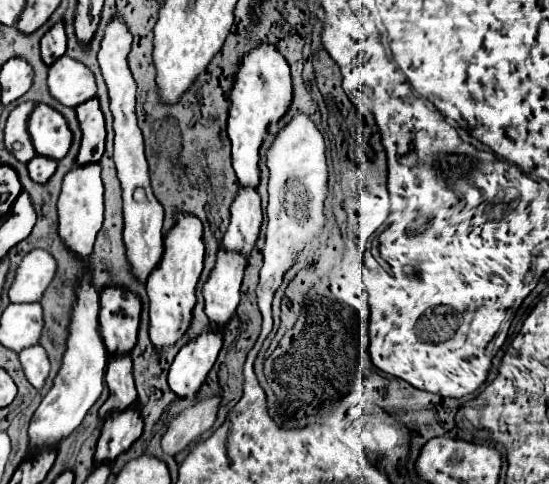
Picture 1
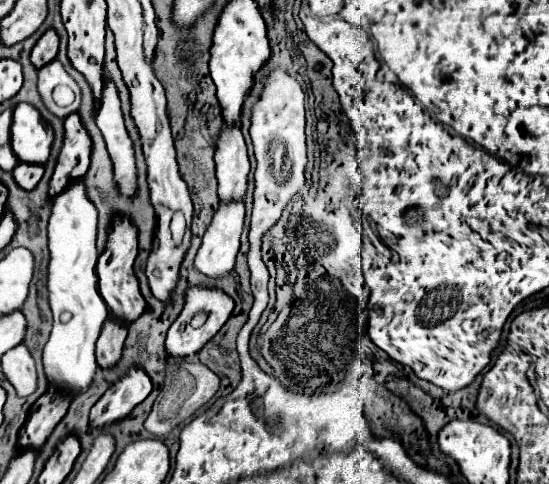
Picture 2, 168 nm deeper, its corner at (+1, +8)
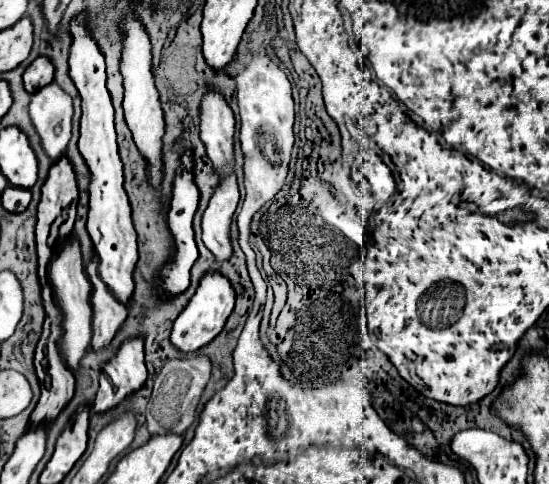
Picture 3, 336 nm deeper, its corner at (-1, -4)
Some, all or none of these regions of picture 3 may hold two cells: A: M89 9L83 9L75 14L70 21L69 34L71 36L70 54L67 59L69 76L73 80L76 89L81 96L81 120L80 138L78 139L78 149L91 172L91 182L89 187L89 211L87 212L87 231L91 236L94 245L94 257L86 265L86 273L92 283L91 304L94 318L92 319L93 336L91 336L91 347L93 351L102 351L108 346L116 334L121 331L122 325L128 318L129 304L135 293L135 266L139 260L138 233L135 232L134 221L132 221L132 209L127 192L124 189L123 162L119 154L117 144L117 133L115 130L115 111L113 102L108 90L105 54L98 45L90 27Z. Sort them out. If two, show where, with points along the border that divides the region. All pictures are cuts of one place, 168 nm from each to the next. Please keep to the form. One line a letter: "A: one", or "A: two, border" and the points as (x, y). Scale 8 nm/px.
A: two, border (94, 256), (98, 258), (96, 268), (99, 279), (126, 307)

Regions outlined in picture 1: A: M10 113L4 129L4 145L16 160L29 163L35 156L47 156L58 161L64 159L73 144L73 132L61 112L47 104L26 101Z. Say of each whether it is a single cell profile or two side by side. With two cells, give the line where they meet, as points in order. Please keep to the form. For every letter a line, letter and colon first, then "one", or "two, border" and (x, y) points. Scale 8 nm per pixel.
A: two, border (36, 103), (28, 116), (26, 128), (38, 155)

